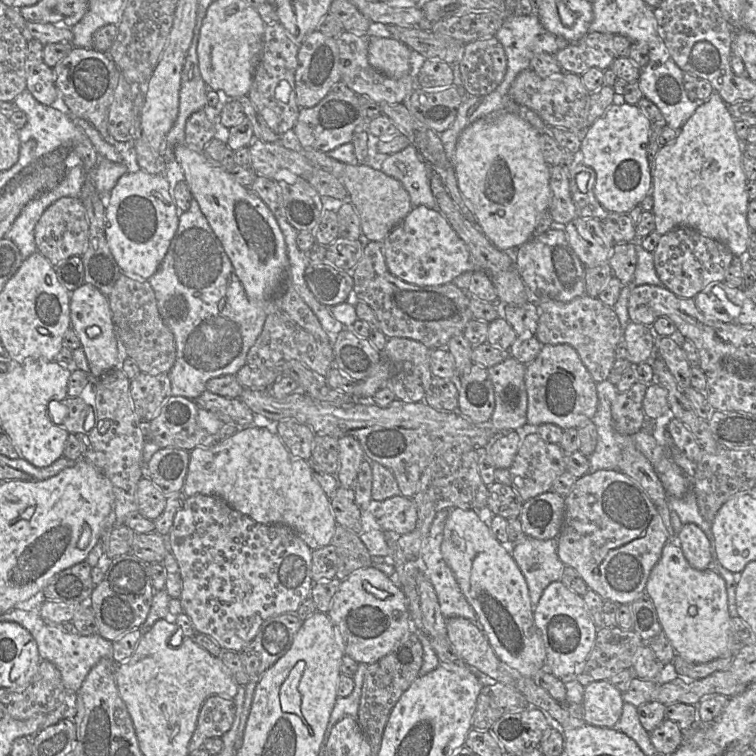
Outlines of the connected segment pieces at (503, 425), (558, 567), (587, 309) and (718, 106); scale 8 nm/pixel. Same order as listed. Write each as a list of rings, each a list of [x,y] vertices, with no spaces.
[[[508,356],[488,368],[494,389],[495,408],[490,423],[499,433],[529,427],[527,424],[526,365]]]
[[[528,536],[508,546],[526,580],[533,609],[545,588],[561,579],[565,565],[558,557],[557,547],[557,538],[540,540]]]
[[[582,295],[569,302],[539,300],[536,303],[538,324],[536,338],[542,345],[568,344],[578,353],[581,361],[596,383],[607,379],[616,361],[615,349],[623,339],[621,324],[615,310],[597,297]]]
[[[714,92],[678,131],[674,143],[660,147],[652,164],[655,230],[663,235],[676,227],[687,227],[725,245],[736,257],[746,252],[753,231],[747,222],[750,199],[742,157],[734,118],[728,105]]]

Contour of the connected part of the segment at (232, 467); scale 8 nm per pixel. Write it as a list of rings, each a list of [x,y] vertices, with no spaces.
[[[249,426],[211,446],[190,450],[187,474],[181,491],[185,497],[196,494],[217,497],[261,524],[285,525],[296,532],[311,550],[331,544],[337,526],[330,497],[313,478],[307,460],[294,457],[277,433],[272,433],[265,427]]]

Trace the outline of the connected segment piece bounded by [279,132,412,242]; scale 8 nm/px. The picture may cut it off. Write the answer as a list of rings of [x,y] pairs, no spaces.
[[[286,132],[279,141],[281,145],[302,153],[314,167],[334,175],[348,191],[348,201],[354,206],[361,223],[363,236],[369,241],[383,241],[412,210],[410,196],[403,185],[393,177],[376,170],[367,164],[345,164],[333,159],[327,153],[304,148],[293,137],[293,132]]]

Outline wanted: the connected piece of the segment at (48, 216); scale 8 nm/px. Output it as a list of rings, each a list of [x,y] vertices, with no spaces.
[[[64,197],[46,209],[34,228],[37,251],[56,266],[72,256],[80,256],[87,249],[89,222],[86,209],[78,197]]]

